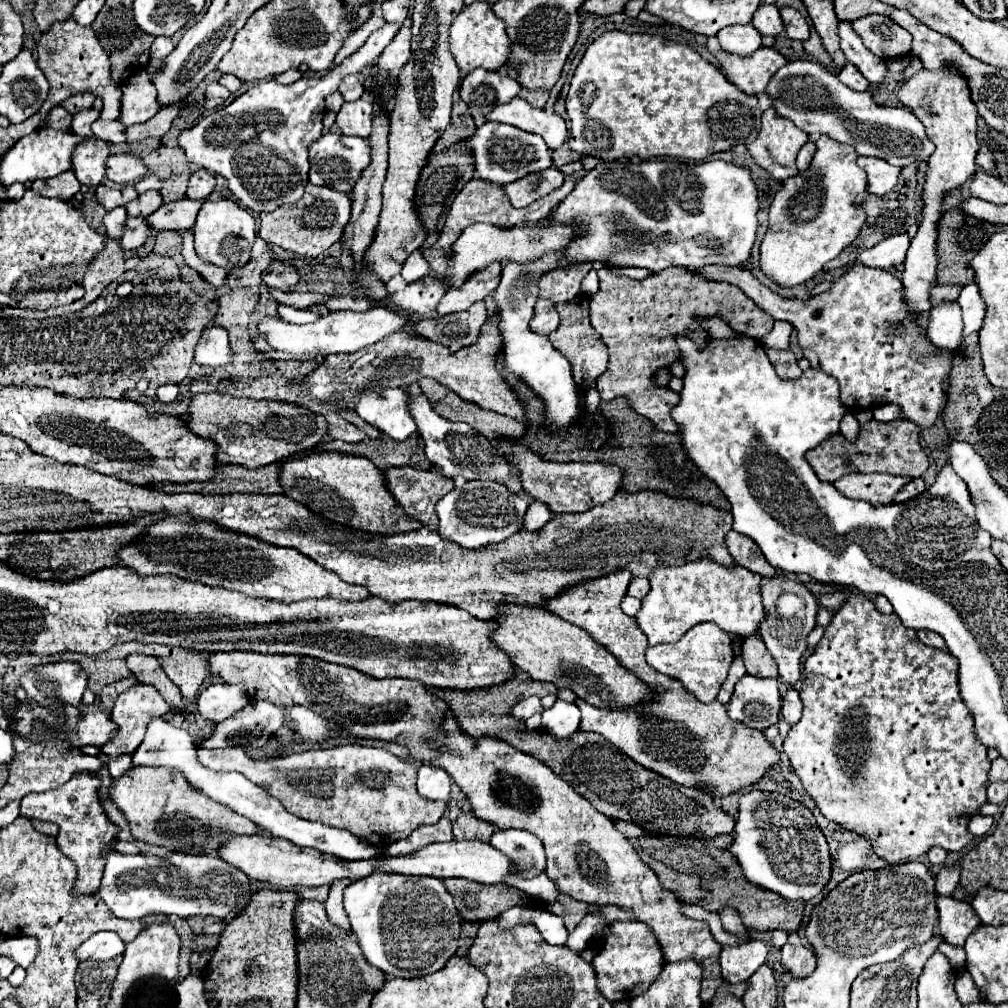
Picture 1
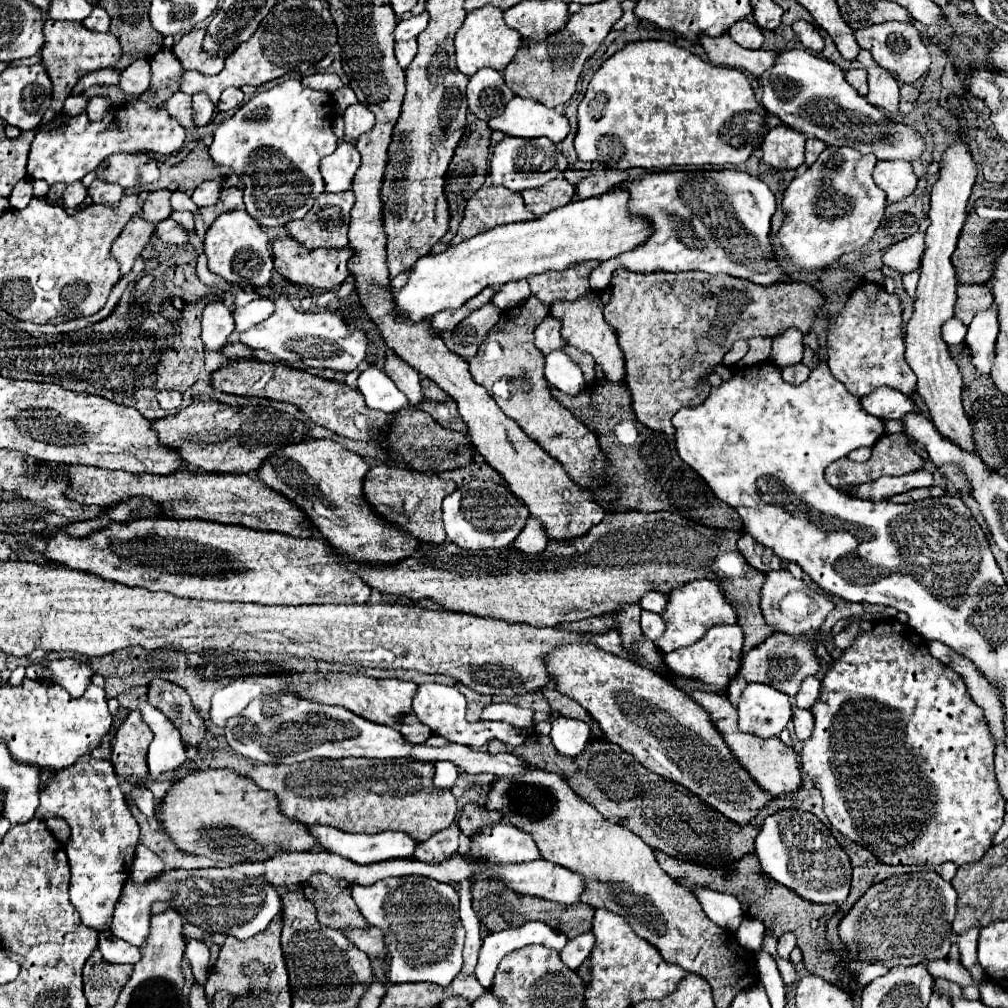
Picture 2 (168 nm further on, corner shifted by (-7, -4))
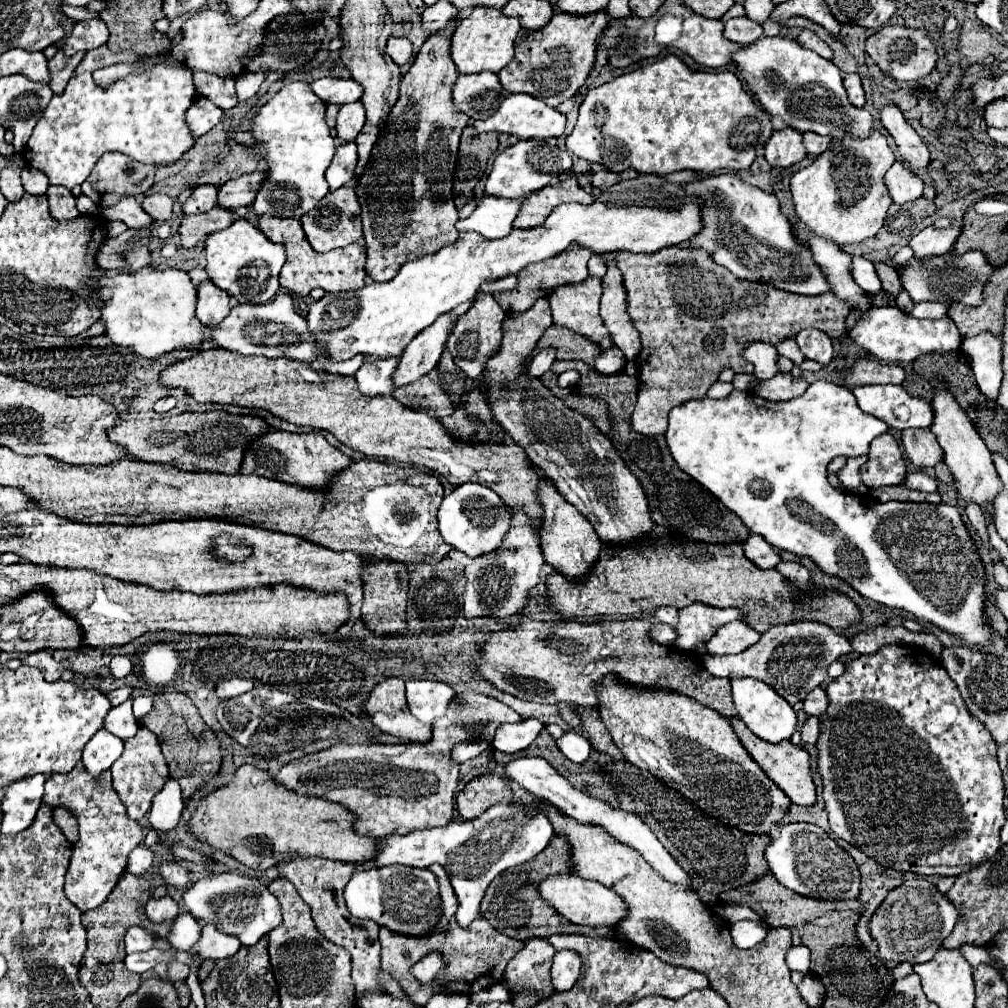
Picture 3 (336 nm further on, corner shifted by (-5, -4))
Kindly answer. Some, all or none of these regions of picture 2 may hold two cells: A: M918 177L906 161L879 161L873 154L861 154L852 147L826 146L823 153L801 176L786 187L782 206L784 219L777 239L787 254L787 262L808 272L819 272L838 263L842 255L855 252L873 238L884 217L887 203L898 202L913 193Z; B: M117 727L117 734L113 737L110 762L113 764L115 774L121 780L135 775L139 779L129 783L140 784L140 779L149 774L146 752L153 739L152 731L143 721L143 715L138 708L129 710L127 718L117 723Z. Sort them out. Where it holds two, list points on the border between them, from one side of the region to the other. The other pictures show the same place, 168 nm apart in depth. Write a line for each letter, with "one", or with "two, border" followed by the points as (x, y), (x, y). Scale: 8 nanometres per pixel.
A: two, border (877, 160), (872, 168), (871, 176), (874, 183), (884, 193), (887, 202)
B: one

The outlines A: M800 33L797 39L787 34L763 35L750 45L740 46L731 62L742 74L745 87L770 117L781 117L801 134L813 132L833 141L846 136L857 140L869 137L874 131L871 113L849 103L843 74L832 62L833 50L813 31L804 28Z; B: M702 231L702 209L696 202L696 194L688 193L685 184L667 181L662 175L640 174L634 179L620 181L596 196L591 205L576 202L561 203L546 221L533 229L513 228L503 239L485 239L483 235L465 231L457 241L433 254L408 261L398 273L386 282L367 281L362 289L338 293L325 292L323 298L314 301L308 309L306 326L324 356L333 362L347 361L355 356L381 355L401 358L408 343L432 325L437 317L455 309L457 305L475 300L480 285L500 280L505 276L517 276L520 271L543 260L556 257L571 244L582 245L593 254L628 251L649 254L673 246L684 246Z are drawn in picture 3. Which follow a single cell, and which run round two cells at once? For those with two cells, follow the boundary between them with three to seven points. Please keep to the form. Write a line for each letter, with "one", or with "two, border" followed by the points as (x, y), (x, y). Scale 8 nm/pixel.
A: two, border (795, 40), (820, 56), (831, 60)
B: one

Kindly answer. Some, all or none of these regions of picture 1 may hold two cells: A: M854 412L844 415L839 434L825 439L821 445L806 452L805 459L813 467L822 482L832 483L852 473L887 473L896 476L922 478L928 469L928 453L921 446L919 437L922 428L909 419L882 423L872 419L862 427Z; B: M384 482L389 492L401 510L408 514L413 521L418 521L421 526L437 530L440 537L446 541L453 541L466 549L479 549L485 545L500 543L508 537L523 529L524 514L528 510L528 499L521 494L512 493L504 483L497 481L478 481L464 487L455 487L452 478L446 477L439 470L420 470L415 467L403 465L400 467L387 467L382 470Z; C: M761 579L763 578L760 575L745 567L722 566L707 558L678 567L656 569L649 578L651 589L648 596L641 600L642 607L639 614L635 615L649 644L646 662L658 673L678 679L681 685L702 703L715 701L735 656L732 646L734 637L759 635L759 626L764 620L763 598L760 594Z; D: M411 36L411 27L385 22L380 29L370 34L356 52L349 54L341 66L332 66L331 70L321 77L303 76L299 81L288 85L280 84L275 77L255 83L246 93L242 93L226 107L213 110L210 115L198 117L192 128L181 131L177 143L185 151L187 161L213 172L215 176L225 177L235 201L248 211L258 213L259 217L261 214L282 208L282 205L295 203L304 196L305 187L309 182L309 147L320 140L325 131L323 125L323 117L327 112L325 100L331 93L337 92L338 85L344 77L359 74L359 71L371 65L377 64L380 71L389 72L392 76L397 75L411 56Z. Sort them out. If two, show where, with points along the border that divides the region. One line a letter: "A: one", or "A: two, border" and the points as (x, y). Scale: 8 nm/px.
A: two, border (861, 427), (856, 439), (851, 442), (845, 440), (839, 434)
B: two, border (454, 488), (446, 492), (434, 505), (438, 520), (437, 529)
C: two, border (734, 636), (715, 622), (705, 621), (694, 624), (676, 642), (659, 642), (649, 646)
D: two, border (403, 27), (382, 49), (377, 56), (377, 63)

